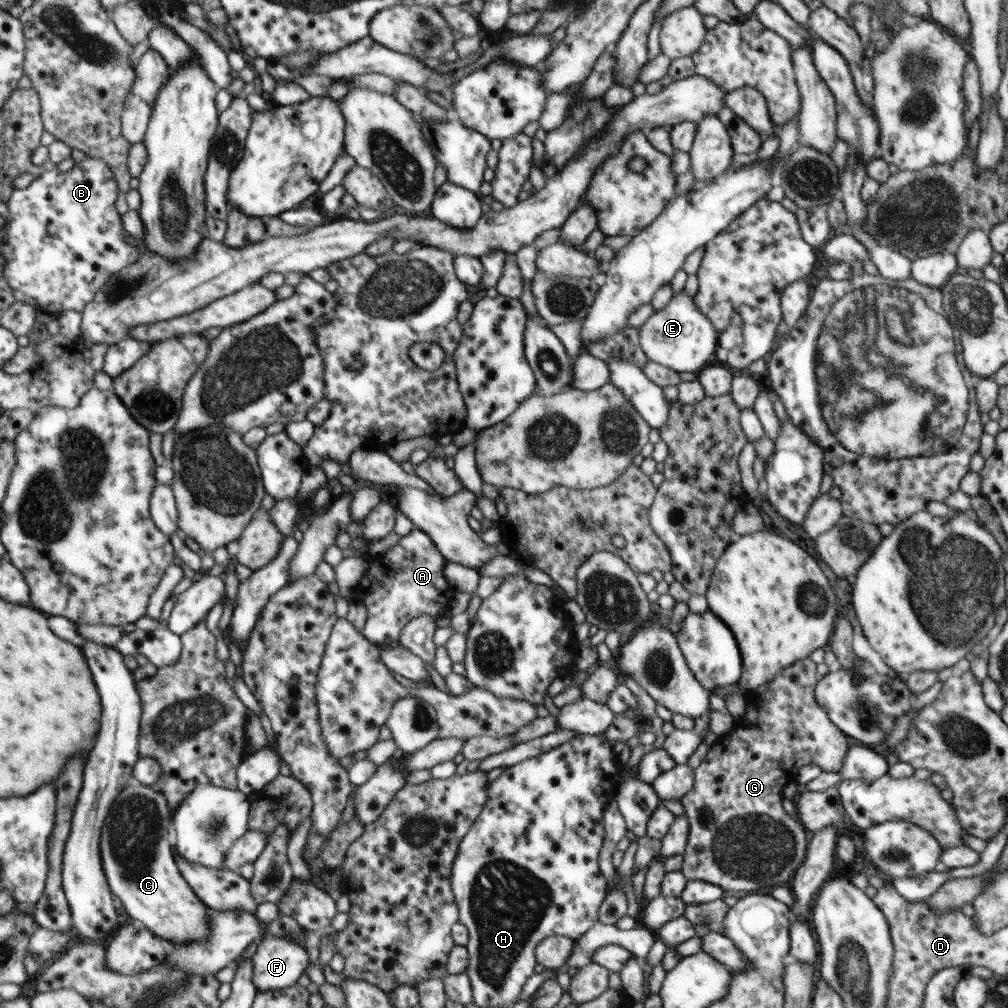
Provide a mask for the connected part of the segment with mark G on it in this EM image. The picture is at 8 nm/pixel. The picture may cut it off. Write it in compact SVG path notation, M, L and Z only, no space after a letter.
M809 657L804 658L804 660L798 660L798 662L795 662L792 666L784 668L782 672L778 672L778 674L771 679L770 684L764 684L763 687L760 687L756 691L749 691L746 695L746 712L741 718L735 718L736 728L731 733L718 737L718 740L709 747L709 751L706 753L706 758L704 758L702 764L700 764L698 768L693 769L694 786L692 786L692 790L680 800L684 806L685 815L688 817L689 822L688 844L686 844L681 866L682 874L684 874L684 878L686 878L687 881L702 880L702 882L709 882L710 884L722 888L722 890L726 892L726 895L747 895L749 892L769 892L774 887L788 884L788 880L792 878L798 870L798 867L804 862L808 846L806 832L803 825L792 818L791 815L788 815L783 807L782 792L784 787L788 786L792 780L796 779L798 770L800 770L802 766L810 764L811 762L815 763L816 766L820 766L821 770L824 772L839 773L842 764L844 764L844 756L846 756L846 752L848 752L848 748L850 748L847 735L828 718L828 714L826 714L824 708L816 702L815 690L819 681L816 678L816 665L817 664Z

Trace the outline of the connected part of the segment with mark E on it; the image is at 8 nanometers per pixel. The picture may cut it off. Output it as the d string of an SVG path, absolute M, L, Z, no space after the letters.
M686 291L678 292L669 304L654 311L644 326L639 328L639 342L649 361L657 362L677 373L699 374L710 363L715 362L718 333L712 321L700 312L696 302Z

